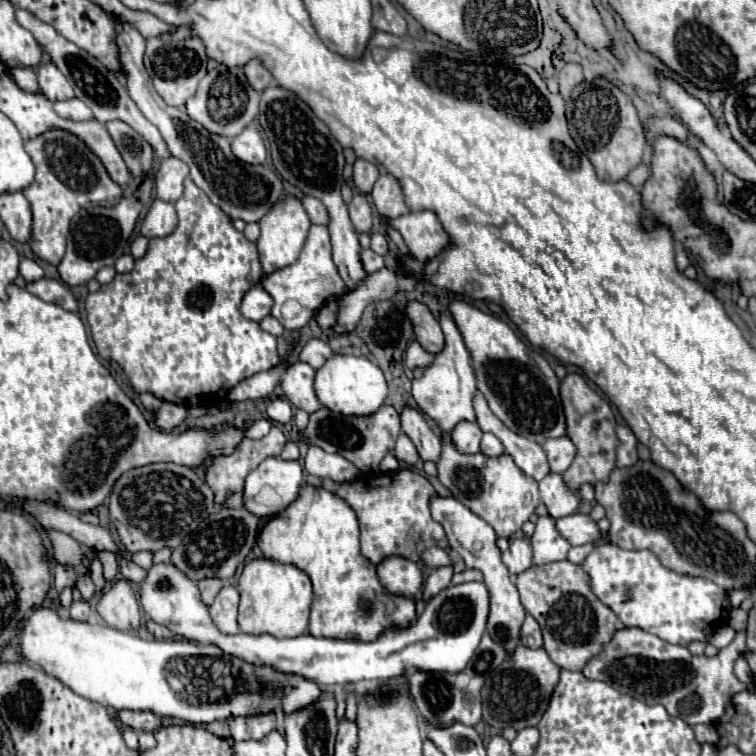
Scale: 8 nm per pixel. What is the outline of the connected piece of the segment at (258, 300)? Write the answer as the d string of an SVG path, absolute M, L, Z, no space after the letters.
M258 283L258 285L254 285L254 287L244 295L240 311L242 311L242 315L244 315L246 319L250 319L250 321L262 321L262 319L270 313L272 303L274 303L272 297L270 297L270 295L264 291L264 287Z

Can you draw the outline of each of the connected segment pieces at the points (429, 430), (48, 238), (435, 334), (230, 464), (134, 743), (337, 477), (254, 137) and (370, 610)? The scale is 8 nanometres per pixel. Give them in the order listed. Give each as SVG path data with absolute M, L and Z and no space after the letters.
M404 407L402 413L402 431L412 439L412 443L416 445L422 461L438 461L440 457L440 437L436 435L434 427L430 425L430 421L426 419L426 415L422 415L420 409L414 407Z
M50 129L24 145L26 153L36 165L36 179L22 193L32 207L32 233L30 247L36 257L50 265L62 261L66 249L66 235L70 229L70 219L84 207L106 205L112 207L122 197L122 189L114 183L104 169L102 161L92 153L92 149L74 133L64 129Z
M408 301L406 303L406 315L414 327L416 341L430 353L440 353L444 347L444 333L440 329L438 319L430 313L426 303L420 301Z
M272 425L270 433L258 441L244 437L238 451L232 455L216 457L206 471L206 483L216 493L216 503L224 505L228 493L238 493L244 487L246 475L258 467L266 457L280 455L286 445L284 433Z
M112 711L112 717L114 717L116 725L122 729L122 737L124 737L126 745L128 745L128 747L132 747L132 749L138 749L138 735L136 735L136 731L132 731L130 727L126 727L126 725L118 719L118 713L116 713L116 711Z
M310 447L306 455L306 471L316 477L330 477L338 483L352 481L360 475L358 467L354 467L348 459L342 459L342 455L330 455L322 451L320 447Z
M246 127L246 131L242 131L240 135L232 139L232 151L238 159L242 159L244 163L252 163L252 165L260 165L266 159L264 141L258 129L254 127Z
M302 485L298 499L272 517L258 535L266 559L292 563L306 571L314 585L308 633L314 637L374 641L384 629L404 629L416 619L414 601L390 595L376 577L376 567L360 553L360 529L354 509L324 487Z

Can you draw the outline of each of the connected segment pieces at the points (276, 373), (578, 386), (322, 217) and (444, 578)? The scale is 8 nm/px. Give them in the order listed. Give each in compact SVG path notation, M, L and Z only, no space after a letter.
M272 367L268 371L262 371L258 375L252 375L250 379L244 379L242 383L238 383L238 387L234 387L230 391L230 401L238 403L238 401L248 401L248 399L260 399L260 397L268 397L274 387L280 381L280 367Z
M570 373L562 379L560 397L564 405L566 423L568 423L568 437L574 441L578 449L576 459L564 473L564 481L568 483L568 487L576 491L582 483L594 485L598 481L608 481L608 475L616 463L616 445L618 445L616 419L610 409L610 403L602 395L598 395L578 373Z
M304 197L302 203L304 203L304 209L310 215L312 223L316 223L316 225L328 225L330 217L328 217L328 211L326 211L326 207L324 207L322 201L318 201L314 197Z
M450 565L450 567L440 567L440 569L436 569L436 571L426 579L426 585L424 585L424 591L422 591L422 599L428 601L428 599L432 599L434 595L438 595L438 591L446 589L446 587L450 585L452 575L454 575L452 565Z

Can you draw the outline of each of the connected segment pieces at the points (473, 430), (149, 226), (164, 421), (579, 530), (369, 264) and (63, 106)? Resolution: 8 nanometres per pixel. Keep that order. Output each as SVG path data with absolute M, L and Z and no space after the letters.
M462 421L454 427L450 433L452 441L458 451L462 453L478 453L480 451L480 439L482 439L482 429L474 421Z
M156 199L148 211L148 215L142 221L140 233L144 237L166 237L170 235L178 225L174 203L166 203L162 199Z
M164 401L162 407L160 407L160 411L158 411L158 415L156 415L156 425L158 425L160 429L170 431L170 429L178 427L180 423L184 423L186 417L188 417L188 409L186 409L184 405Z
M572 513L572 515L566 515L566 517L556 519L556 531L570 545L596 543L600 539L598 525L586 513Z
M364 249L362 251L362 263L364 263L364 269L372 271L372 273L380 271L384 267L384 259L378 253L374 253L372 249Z
M76 97L66 99L66 101L52 101L52 107L64 119L72 119L72 121L88 121L88 119L94 119L92 111L80 99L76 99Z

